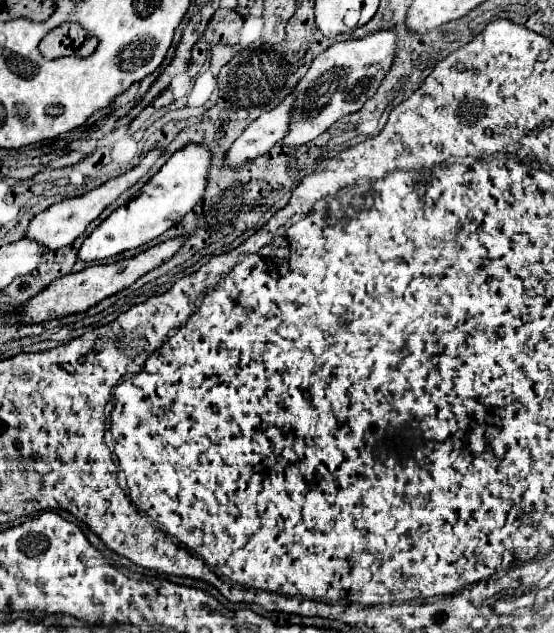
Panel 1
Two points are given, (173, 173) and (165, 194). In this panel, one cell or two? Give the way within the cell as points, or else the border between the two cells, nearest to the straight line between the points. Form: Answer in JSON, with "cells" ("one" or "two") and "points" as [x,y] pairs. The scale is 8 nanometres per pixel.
{"cells":"one","points":[[168,184]]}

